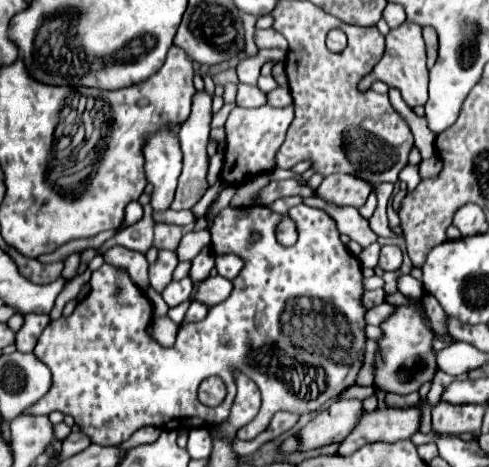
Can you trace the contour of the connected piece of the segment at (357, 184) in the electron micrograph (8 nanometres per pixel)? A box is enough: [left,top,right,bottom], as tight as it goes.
[318,174,372,208]

